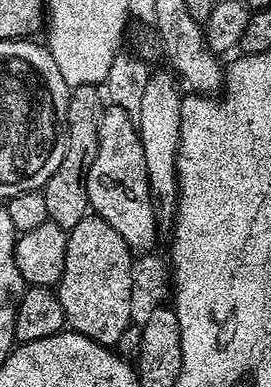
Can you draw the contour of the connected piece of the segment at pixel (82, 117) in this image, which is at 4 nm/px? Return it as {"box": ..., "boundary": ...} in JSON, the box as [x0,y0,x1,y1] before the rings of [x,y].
{"box":[41,84,104,230],"boundary":[[[96,84],[80,86],[71,91],[66,115],[64,162],[56,166],[56,174],[52,174],[52,178],[48,178],[46,187],[41,189],[44,203],[48,205],[49,223],[67,230],[74,228],[76,222],[83,220],[91,211],[86,183],[88,170],[92,170],[92,162],[96,162],[96,150],[100,146],[100,118],[104,107],[102,91],[103,89]]]}

